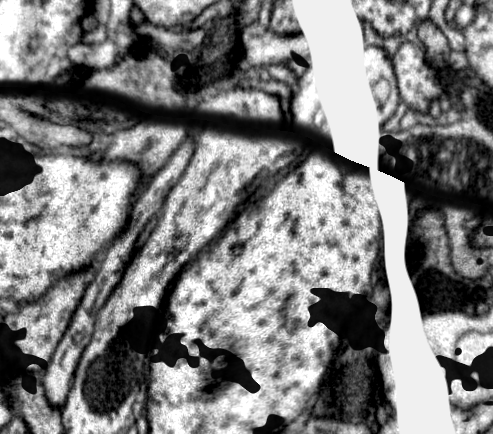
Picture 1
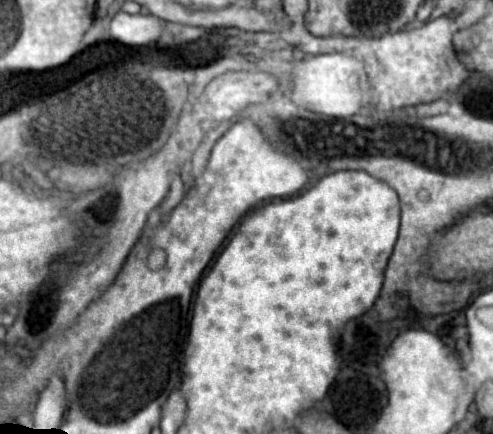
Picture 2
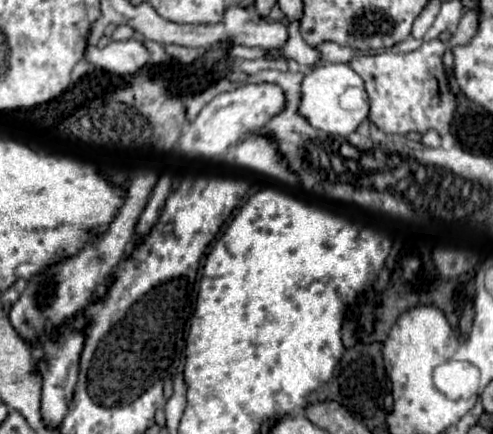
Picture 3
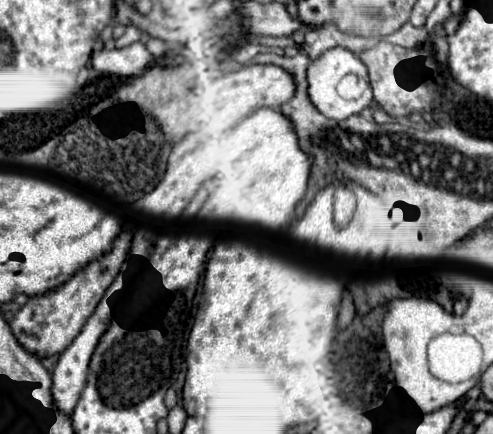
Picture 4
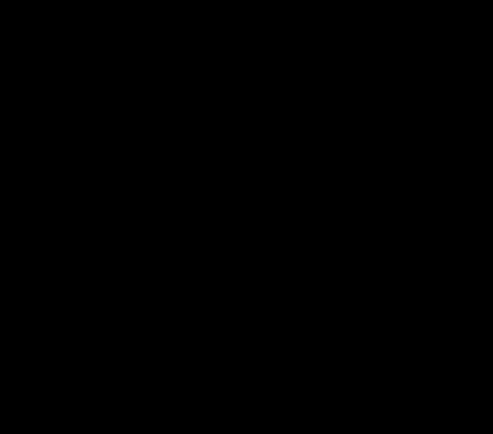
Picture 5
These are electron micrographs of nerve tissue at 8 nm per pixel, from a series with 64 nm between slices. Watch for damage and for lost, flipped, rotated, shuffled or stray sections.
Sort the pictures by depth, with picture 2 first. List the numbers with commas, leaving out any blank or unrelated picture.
2, 3, 4, 1

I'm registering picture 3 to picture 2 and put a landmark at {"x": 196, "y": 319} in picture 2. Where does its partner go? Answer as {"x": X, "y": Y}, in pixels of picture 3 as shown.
{"x": 202, "y": 296}

